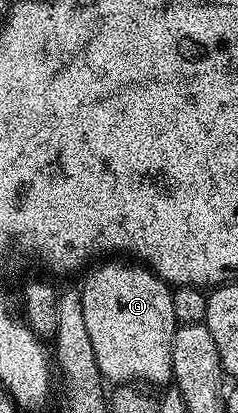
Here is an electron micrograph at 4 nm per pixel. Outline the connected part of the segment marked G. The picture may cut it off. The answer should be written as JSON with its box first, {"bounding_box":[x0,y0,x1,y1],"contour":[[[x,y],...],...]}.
{"bounding_box":[79,261,179,385],"contour":[[[137,261],[101,263],[79,283],[87,325],[102,380],[113,385],[142,381],[165,385],[173,378],[173,342],[179,326],[171,305],[170,284]]]}

